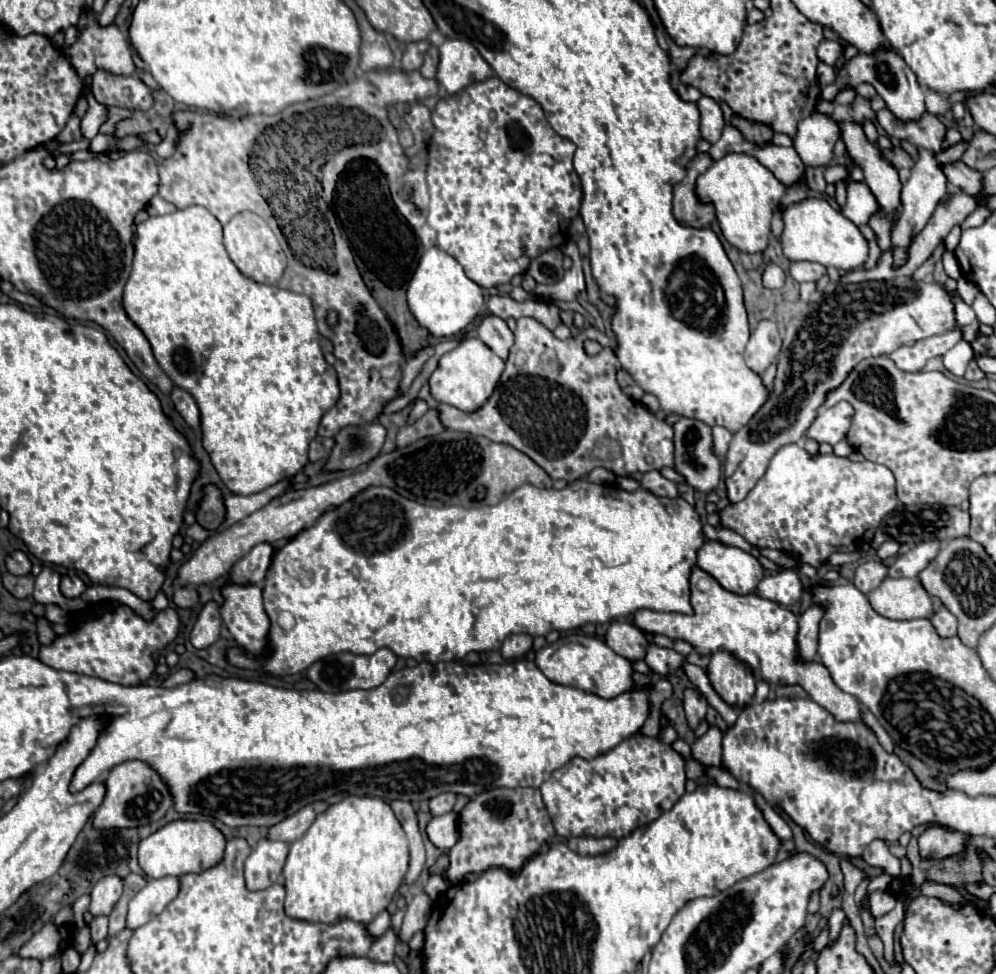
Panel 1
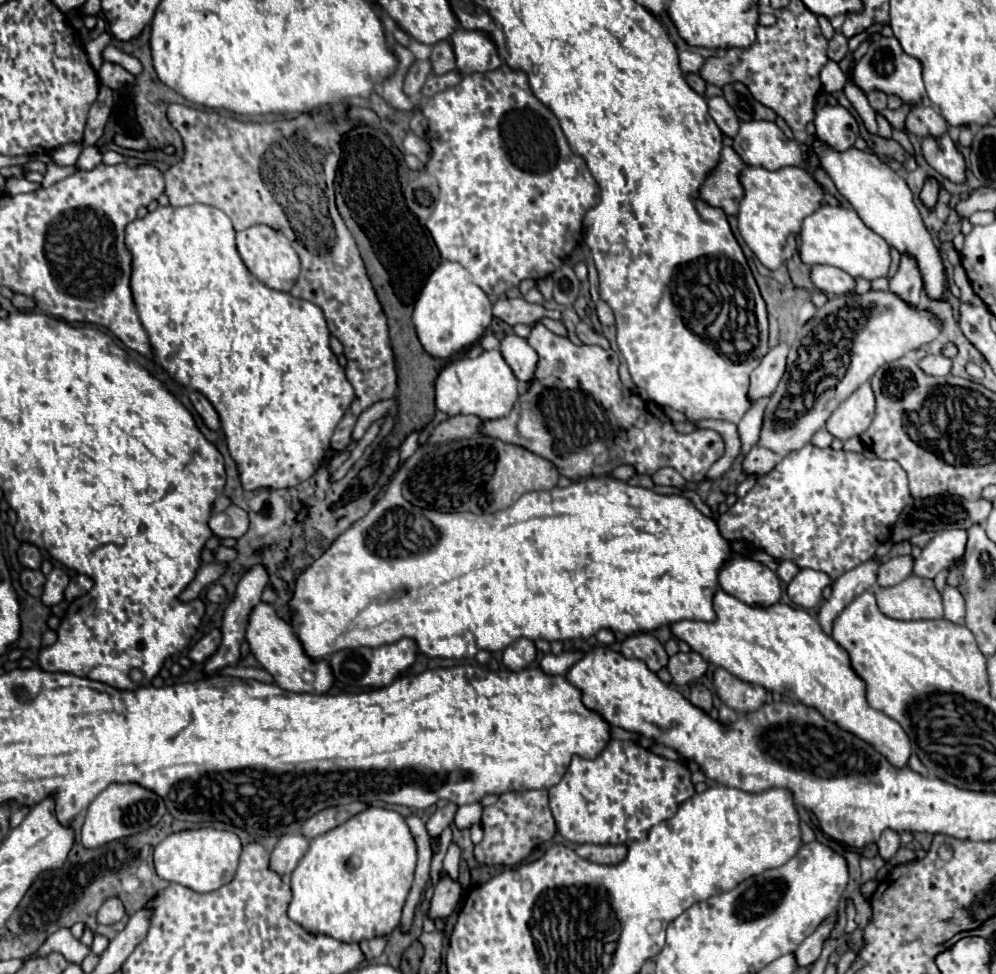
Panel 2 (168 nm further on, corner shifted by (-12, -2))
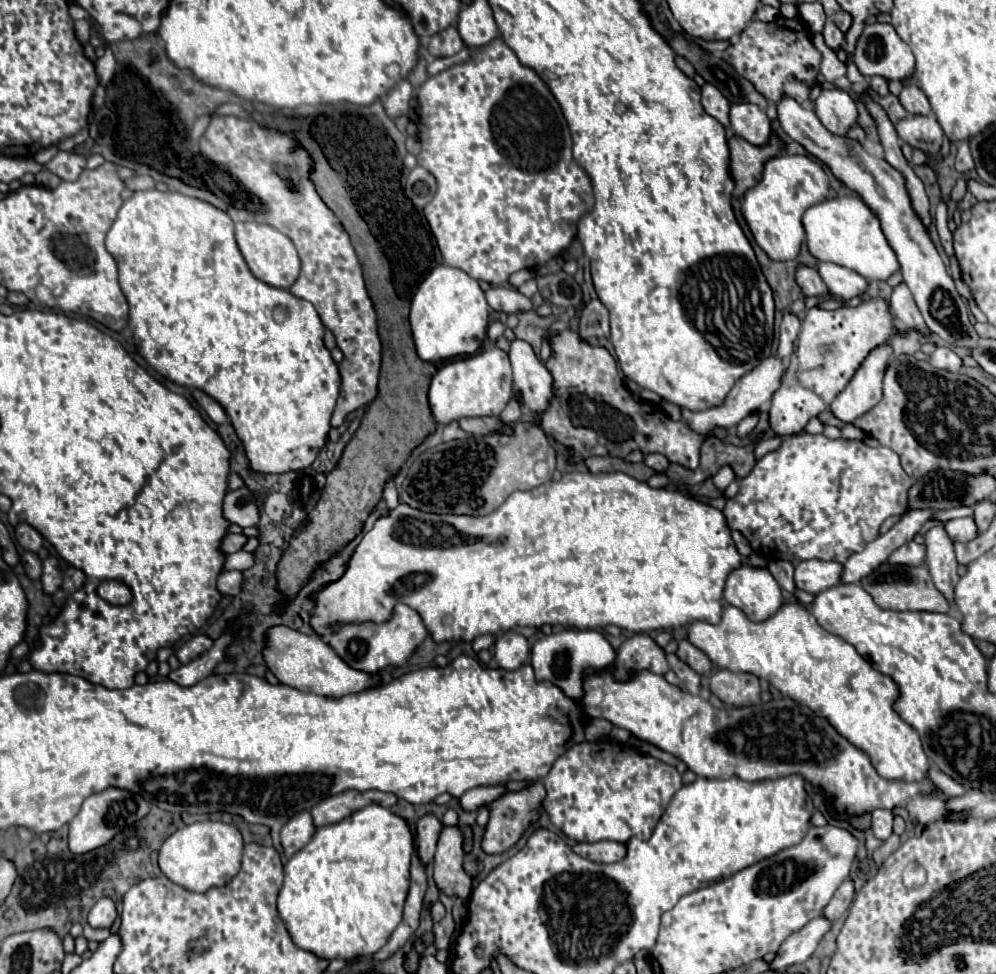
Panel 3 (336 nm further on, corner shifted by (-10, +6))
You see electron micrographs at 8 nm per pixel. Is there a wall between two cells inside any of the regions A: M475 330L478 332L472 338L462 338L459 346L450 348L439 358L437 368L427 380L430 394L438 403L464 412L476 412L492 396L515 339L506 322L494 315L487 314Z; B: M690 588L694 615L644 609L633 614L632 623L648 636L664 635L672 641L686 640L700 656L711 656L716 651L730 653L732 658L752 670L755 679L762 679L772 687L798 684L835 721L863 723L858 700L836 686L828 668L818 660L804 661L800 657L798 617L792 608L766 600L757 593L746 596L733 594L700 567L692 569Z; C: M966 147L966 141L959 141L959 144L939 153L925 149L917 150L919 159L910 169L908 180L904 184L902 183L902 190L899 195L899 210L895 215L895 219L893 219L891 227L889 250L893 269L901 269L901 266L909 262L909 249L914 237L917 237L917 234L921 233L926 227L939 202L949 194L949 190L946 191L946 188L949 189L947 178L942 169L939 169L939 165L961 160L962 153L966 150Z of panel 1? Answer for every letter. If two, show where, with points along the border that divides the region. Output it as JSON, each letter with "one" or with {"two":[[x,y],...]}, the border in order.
{"A":{"two":[[475,334],[489,347],[504,361]]},"B":"one","C":"one"}

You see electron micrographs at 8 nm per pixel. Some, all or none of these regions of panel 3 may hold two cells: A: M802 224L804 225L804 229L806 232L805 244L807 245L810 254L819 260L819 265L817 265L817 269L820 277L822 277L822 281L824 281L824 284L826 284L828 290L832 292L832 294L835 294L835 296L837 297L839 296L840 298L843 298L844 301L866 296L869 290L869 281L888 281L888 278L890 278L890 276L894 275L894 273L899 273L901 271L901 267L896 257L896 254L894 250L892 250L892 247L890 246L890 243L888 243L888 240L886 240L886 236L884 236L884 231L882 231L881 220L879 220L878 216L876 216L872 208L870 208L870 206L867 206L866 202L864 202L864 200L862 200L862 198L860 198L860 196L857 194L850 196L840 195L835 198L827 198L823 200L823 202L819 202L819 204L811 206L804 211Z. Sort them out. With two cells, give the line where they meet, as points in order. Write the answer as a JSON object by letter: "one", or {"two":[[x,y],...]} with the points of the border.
{"A":{"two":[[819,262],[832,261],[844,265],[853,269],[868,281]]}}

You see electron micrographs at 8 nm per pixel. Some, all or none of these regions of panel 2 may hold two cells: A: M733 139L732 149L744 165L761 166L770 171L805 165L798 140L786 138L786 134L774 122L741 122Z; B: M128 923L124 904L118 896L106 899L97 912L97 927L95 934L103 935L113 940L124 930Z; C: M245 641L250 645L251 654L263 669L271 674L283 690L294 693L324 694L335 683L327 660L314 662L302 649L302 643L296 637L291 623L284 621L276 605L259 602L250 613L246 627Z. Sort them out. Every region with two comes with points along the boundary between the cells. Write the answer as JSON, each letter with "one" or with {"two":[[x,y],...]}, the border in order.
{"A":"one","B":{"two":[[125,916],[114,923],[97,925]]},"C":"one"}

